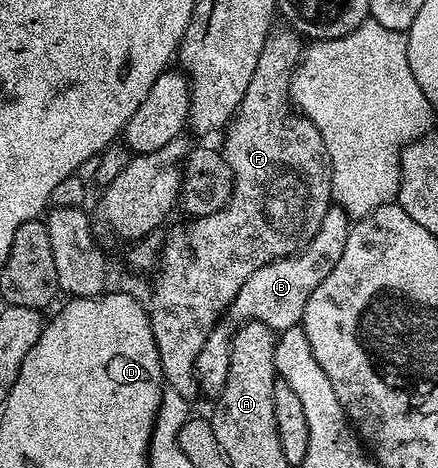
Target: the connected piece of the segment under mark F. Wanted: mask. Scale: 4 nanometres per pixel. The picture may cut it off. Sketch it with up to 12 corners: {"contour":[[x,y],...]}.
{"contour":[[267,37],[225,130],[227,205],[172,230],[148,300],[165,384],[244,279],[332,204],[324,139],[292,108],[304,52]]}

